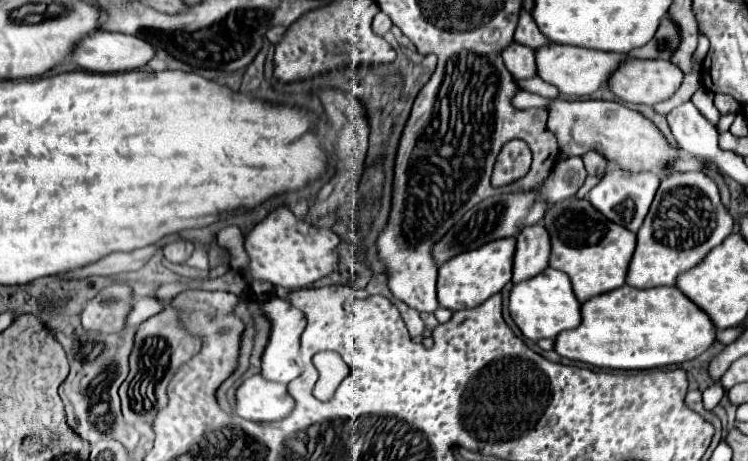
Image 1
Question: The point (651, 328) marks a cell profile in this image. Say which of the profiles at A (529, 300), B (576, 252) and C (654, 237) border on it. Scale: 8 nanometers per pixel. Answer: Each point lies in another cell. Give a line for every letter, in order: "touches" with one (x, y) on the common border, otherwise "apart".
A: touches (571, 328)
B: touches (601, 294)
C: touches (648, 288)

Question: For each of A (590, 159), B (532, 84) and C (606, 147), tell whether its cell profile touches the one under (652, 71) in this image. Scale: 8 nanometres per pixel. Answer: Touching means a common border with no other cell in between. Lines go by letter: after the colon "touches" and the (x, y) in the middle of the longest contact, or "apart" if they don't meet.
A: apart
B: apart
C: touches (623, 102)

